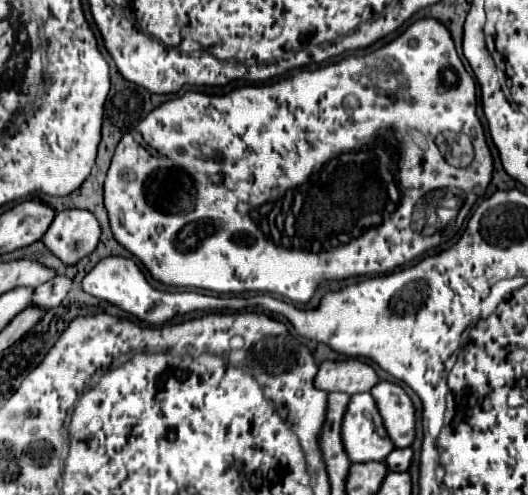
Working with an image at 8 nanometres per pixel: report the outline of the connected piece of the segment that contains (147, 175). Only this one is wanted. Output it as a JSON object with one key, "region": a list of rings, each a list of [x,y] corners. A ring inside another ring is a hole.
{"region":[[[433,17],[417,19],[403,33],[399,33],[395,39],[375,49],[373,53],[367,53],[363,57],[349,55],[339,63],[331,63],[315,71],[297,71],[291,77],[271,85],[243,85],[223,95],[187,91],[181,97],[177,95],[153,109],[153,113],[149,113],[149,117],[145,117],[145,121],[137,125],[137,133],[141,133],[147,147],[127,139],[127,143],[131,145],[119,145],[115,149],[111,167],[105,177],[105,209],[109,215],[111,233],[131,255],[135,255],[147,267],[155,281],[161,281],[169,287],[205,289],[217,295],[241,295],[261,291],[283,295],[293,303],[305,305],[325,281],[343,281],[349,277],[373,277],[391,273],[393,269],[453,239],[477,199],[485,197],[485,191],[493,179],[493,155],[487,145],[483,125],[477,117],[475,81],[467,73],[463,61],[455,51],[449,27]],[[447,129],[471,137],[475,149],[471,165],[453,167],[447,161],[441,161],[435,137]],[[413,131],[425,135],[427,149],[421,149],[413,141]]]}

